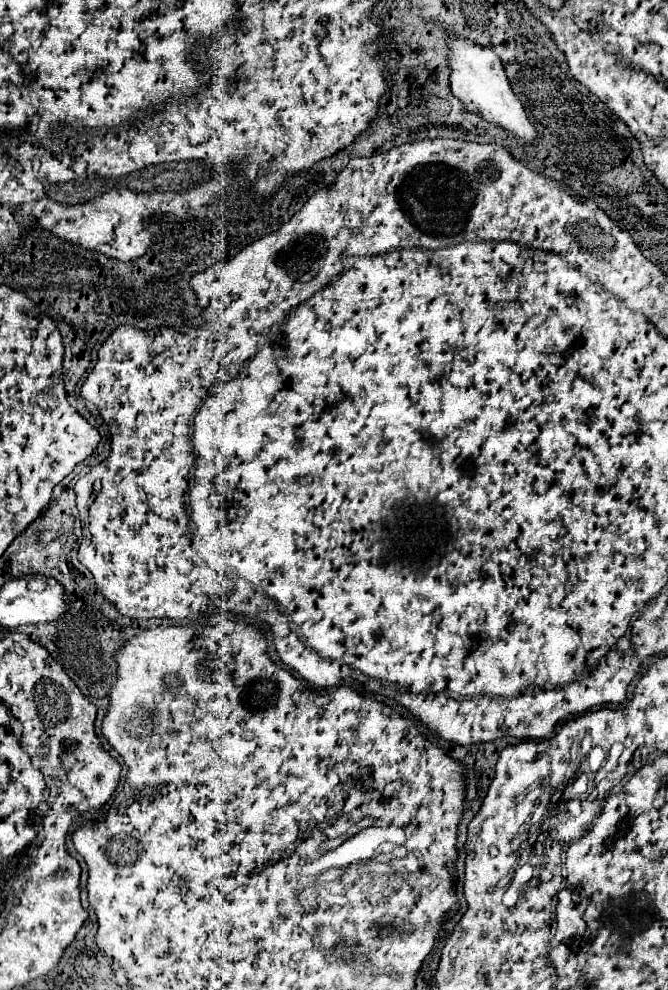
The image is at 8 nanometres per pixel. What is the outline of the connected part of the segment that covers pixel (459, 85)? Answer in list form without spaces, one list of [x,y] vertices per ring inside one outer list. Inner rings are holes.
[[[446,36],[444,38],[448,52],[448,66],[452,70],[450,74],[450,84],[452,84],[452,94],[460,98],[468,110],[478,112],[484,116],[490,124],[498,124],[506,128],[508,132],[526,138],[528,142],[536,138],[536,128],[528,122],[526,112],[518,100],[518,96],[510,88],[510,80],[504,72],[502,60],[484,46],[478,46],[476,42],[468,38],[458,38],[458,36]]]

